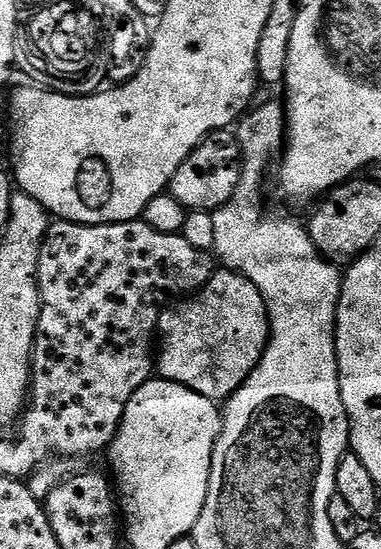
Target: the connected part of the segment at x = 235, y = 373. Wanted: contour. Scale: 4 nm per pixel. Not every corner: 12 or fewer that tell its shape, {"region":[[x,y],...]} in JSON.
{"region":[[218,271],[163,309],[156,373],[216,403],[270,342],[266,304]]}

